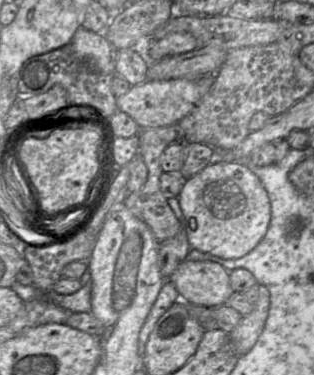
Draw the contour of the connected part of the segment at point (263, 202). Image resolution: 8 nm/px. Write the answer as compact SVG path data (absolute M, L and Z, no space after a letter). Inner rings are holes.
M211 162L184 181L178 200L190 247L223 259L238 259L252 251L265 236L271 220L267 191L241 163Z

